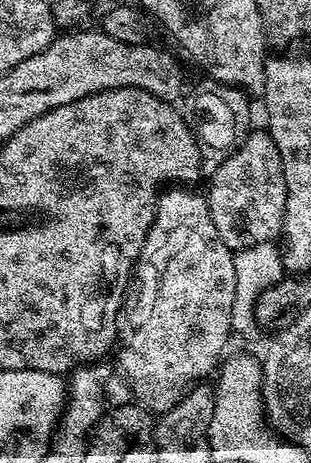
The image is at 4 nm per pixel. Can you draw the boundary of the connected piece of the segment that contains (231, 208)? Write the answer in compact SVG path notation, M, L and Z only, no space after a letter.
M249 131L240 147L211 173L210 180L212 185L206 191L210 218L218 230L218 238L222 238L233 253L275 241L281 235L286 210L286 182L280 155L267 131Z

